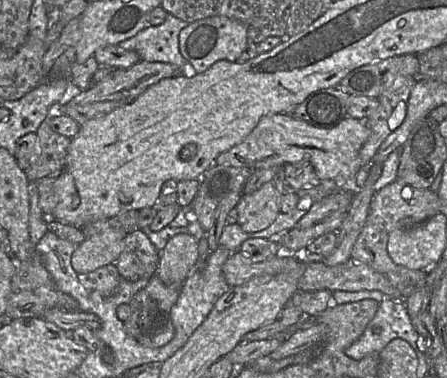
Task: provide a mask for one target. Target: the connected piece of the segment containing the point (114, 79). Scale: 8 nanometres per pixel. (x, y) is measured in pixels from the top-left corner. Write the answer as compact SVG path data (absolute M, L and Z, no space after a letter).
M141 60L127 69L114 69L103 80L74 95L66 104L84 105L102 101L127 104L161 79L182 75L181 69L170 63Z

